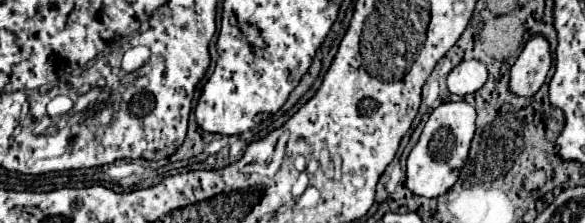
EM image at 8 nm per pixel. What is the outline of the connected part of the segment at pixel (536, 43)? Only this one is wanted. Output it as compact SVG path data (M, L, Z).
M531 37L515 65L511 67L509 91L517 97L533 97L539 87L545 83L545 77L551 67L549 43L543 37Z

